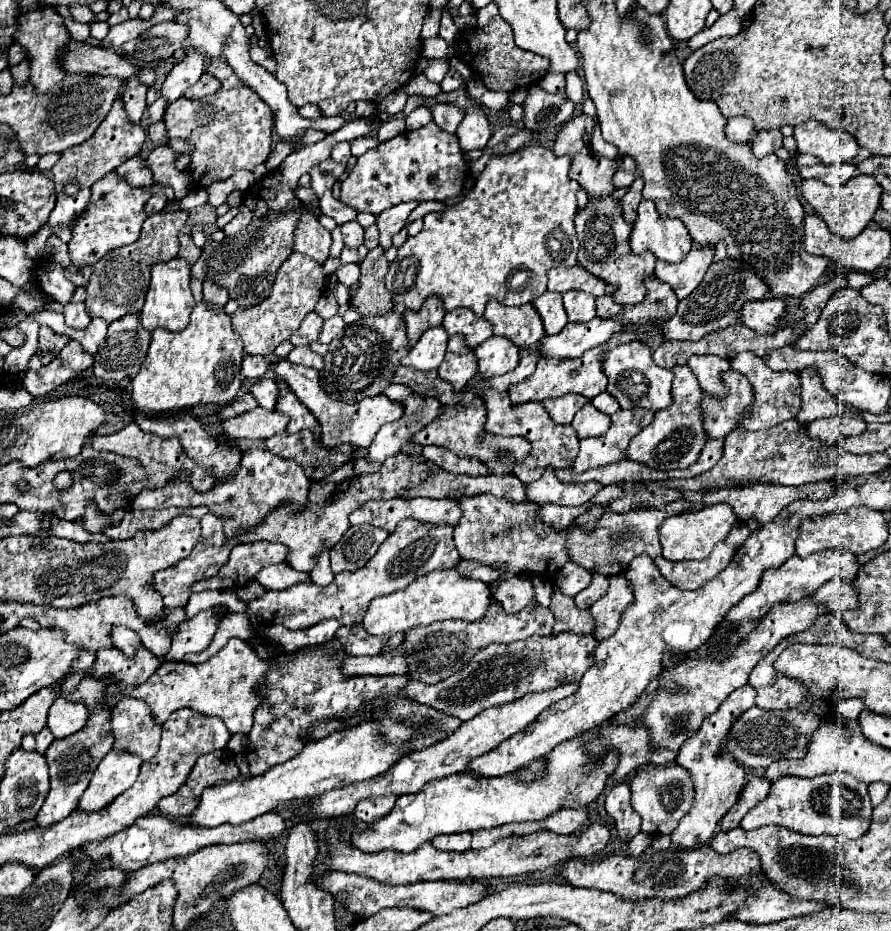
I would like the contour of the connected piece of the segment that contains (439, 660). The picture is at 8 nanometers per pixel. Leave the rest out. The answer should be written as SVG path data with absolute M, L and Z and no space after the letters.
M492 603L484 619L480 621L466 623L460 619L448 619L448 621L436 621L420 629L408 629L404 631L404 641L402 641L404 659L408 665L406 675L416 677L426 685L434 685L448 679L452 673L458 673L462 665L466 665L480 649L484 649L490 643L512 643L532 635L550 635L552 627L554 627L552 611L538 603L524 607L516 615L506 615L500 605Z

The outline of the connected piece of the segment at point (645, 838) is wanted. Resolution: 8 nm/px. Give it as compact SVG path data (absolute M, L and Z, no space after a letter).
M638 833L630 843L628 843L628 855L630 857L638 857L650 843L650 835L646 833Z

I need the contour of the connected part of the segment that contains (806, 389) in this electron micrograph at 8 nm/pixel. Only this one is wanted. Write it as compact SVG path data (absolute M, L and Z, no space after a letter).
M804 369L800 371L800 389L802 389L802 409L798 413L798 423L808 425L816 419L824 417L862 417L862 411L854 409L852 405L844 405L842 401L836 401L822 385L822 377L816 369Z

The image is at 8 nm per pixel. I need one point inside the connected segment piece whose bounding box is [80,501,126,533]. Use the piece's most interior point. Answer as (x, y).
(93, 521)

